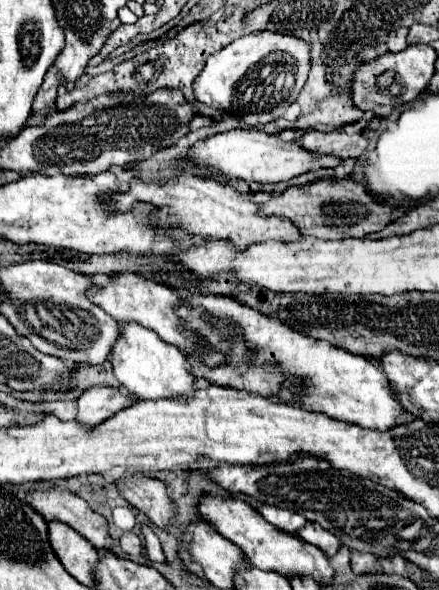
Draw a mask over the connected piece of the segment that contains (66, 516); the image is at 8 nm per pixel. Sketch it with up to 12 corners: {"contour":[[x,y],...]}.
{"contour":[[69,489],[29,491],[45,521],[65,521],[97,551],[113,543],[103,515]]}

